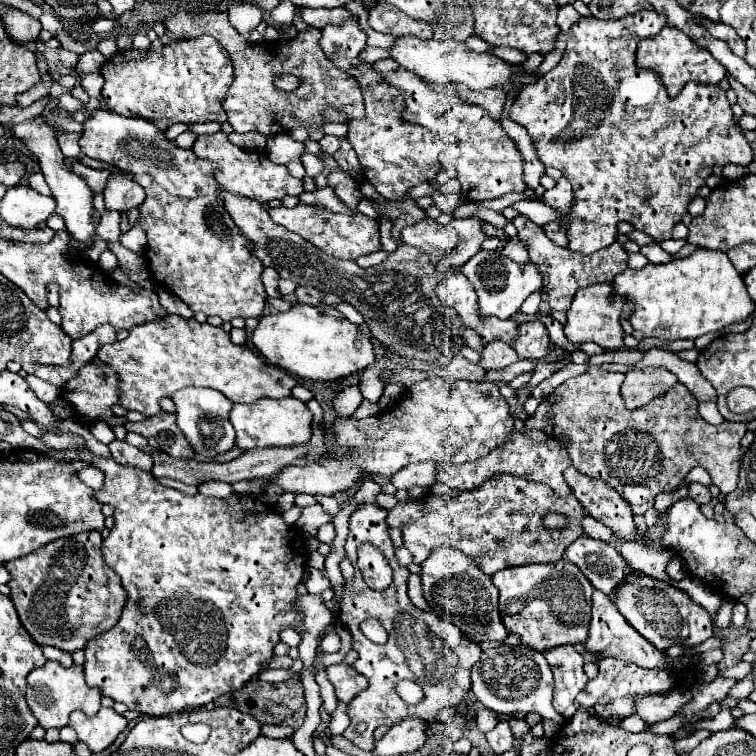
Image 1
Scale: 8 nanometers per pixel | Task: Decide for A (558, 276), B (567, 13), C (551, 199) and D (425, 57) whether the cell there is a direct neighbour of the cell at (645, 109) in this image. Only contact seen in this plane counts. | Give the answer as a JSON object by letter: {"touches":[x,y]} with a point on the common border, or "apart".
{"A":{"touches":[591,252]},"B":{"touches":[572,24]},"C":{"touches":[572,197]},"D":{"touches":[527,83]}}

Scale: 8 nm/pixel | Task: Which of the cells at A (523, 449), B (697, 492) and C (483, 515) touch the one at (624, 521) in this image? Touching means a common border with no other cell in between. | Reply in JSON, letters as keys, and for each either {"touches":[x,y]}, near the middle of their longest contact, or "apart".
{"A":{"touches":[565,480]},"B":"apart","C":{"touches":[579,502]}}

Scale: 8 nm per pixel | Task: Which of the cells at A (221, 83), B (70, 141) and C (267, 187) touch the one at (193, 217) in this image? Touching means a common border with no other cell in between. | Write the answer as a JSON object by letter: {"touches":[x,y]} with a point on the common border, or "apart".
{"A":{"touches":[135,116]},"B":{"touches":[80,145]},"C":{"touches":[208,160]}}

